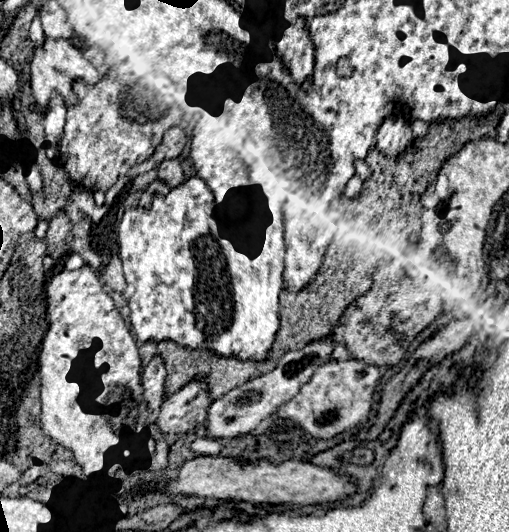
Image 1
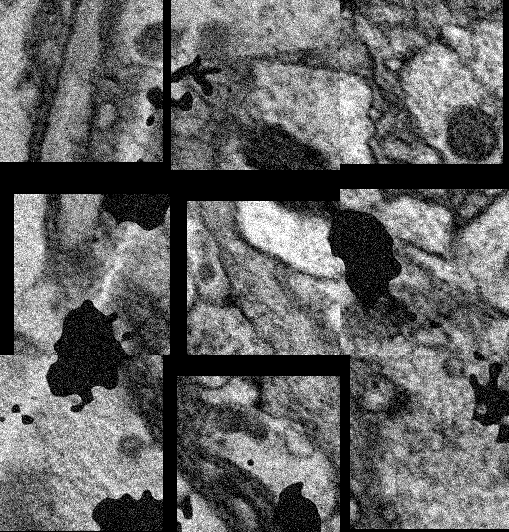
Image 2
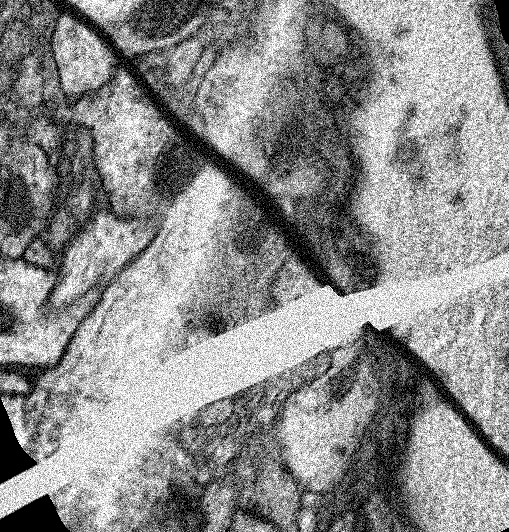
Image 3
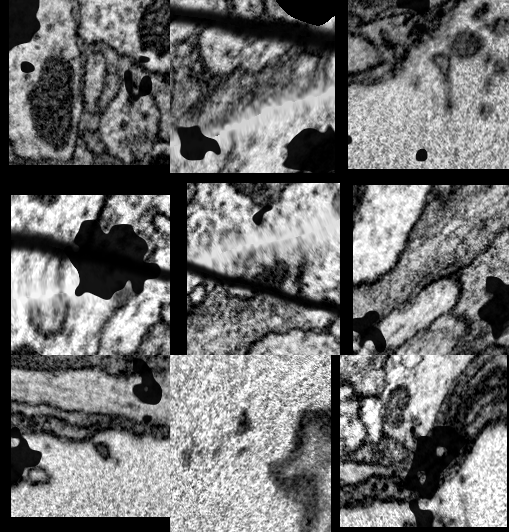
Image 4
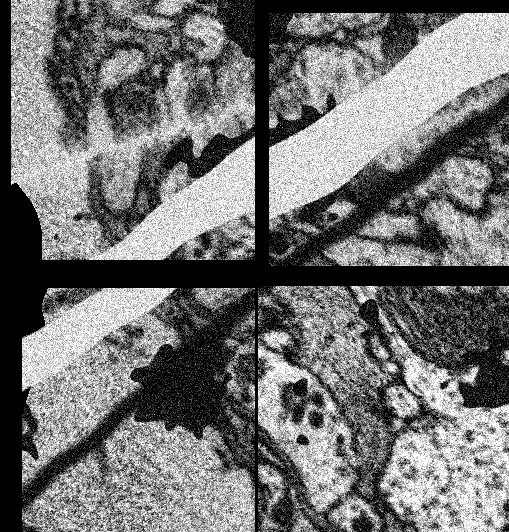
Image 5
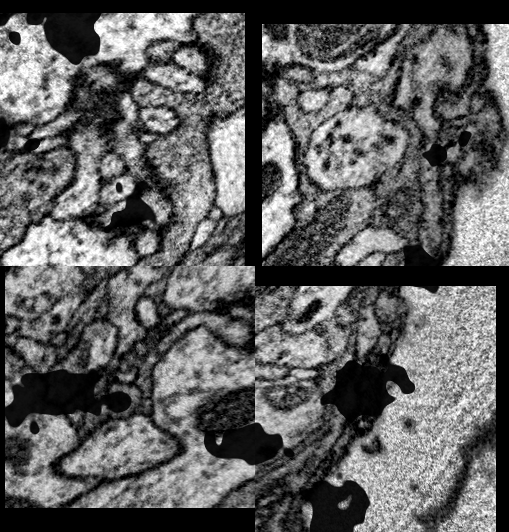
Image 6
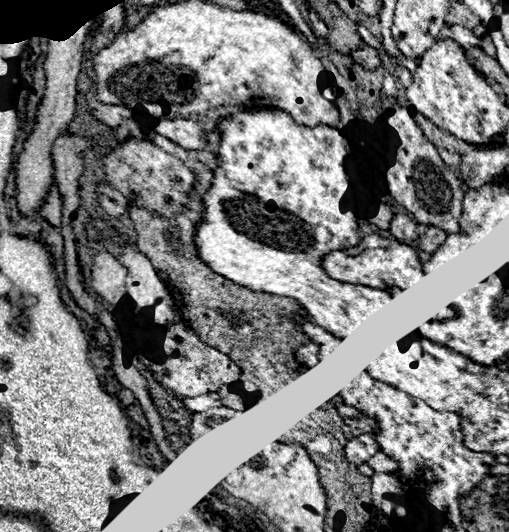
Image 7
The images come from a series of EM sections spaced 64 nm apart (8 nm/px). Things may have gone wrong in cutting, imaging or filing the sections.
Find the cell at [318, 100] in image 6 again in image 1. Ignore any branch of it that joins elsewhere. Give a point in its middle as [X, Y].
[153, 378]

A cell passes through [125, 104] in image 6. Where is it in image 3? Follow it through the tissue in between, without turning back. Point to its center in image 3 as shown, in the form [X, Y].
[203, 474]

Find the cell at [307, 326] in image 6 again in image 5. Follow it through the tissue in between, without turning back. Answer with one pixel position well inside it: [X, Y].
[191, 91]

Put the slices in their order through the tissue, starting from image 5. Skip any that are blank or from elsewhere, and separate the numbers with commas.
5, 1, 2, 4, 7, 3, 6

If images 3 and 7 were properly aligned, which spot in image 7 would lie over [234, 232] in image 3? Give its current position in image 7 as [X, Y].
[245, 305]

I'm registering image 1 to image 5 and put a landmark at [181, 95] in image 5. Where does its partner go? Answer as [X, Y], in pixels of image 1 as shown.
[226, 423]

